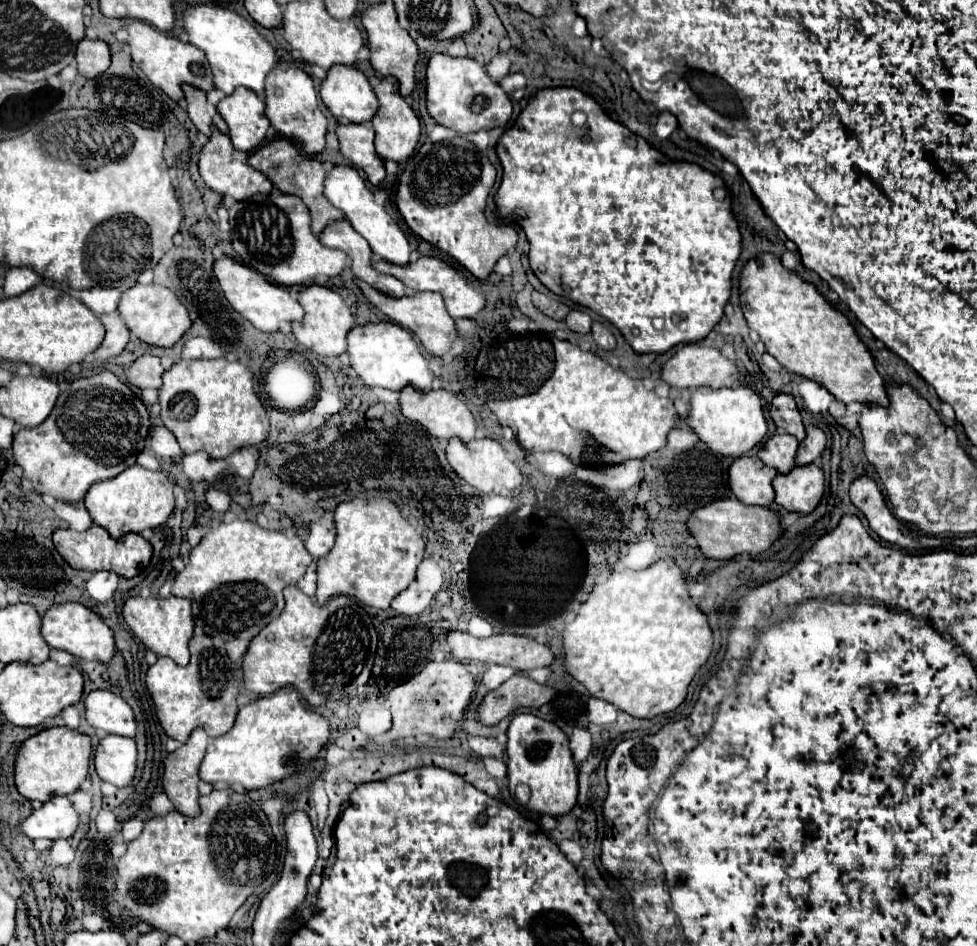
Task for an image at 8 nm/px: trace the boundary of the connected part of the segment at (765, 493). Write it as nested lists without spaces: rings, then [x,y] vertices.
[[[739,457],[731,463],[729,467],[729,487],[731,491],[747,505],[759,505],[759,507],[769,507],[773,503],[773,479],[777,471],[767,467],[759,457]]]

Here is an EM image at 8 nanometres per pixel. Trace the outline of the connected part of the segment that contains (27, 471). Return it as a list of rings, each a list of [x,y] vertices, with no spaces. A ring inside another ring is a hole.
[[[101,371],[91,377],[71,381],[69,389],[59,395],[51,415],[35,429],[19,429],[13,439],[15,461],[23,469],[23,477],[33,481],[37,493],[47,493],[61,501],[81,501],[89,487],[97,481],[107,481],[135,465],[137,455],[143,451],[151,431],[149,409],[131,385],[123,383],[115,373]]]

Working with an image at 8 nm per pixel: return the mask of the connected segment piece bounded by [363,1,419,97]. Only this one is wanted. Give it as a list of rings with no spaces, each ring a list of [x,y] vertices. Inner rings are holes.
[[[385,1],[383,5],[369,7],[363,13],[363,27],[367,31],[367,41],[369,41],[369,51],[371,51],[371,65],[377,75],[381,77],[395,77],[399,81],[399,91],[403,97],[409,97],[415,91],[415,65],[419,57],[419,49],[415,41],[409,37],[409,33],[399,25],[395,7],[391,1]]]

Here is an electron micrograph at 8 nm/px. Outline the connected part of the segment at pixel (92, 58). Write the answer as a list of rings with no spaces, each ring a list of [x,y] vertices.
[[[83,39],[77,43],[77,53],[75,53],[77,65],[79,65],[79,73],[87,79],[97,77],[101,73],[107,71],[109,67],[109,47],[105,41],[91,41],[91,39]]]

